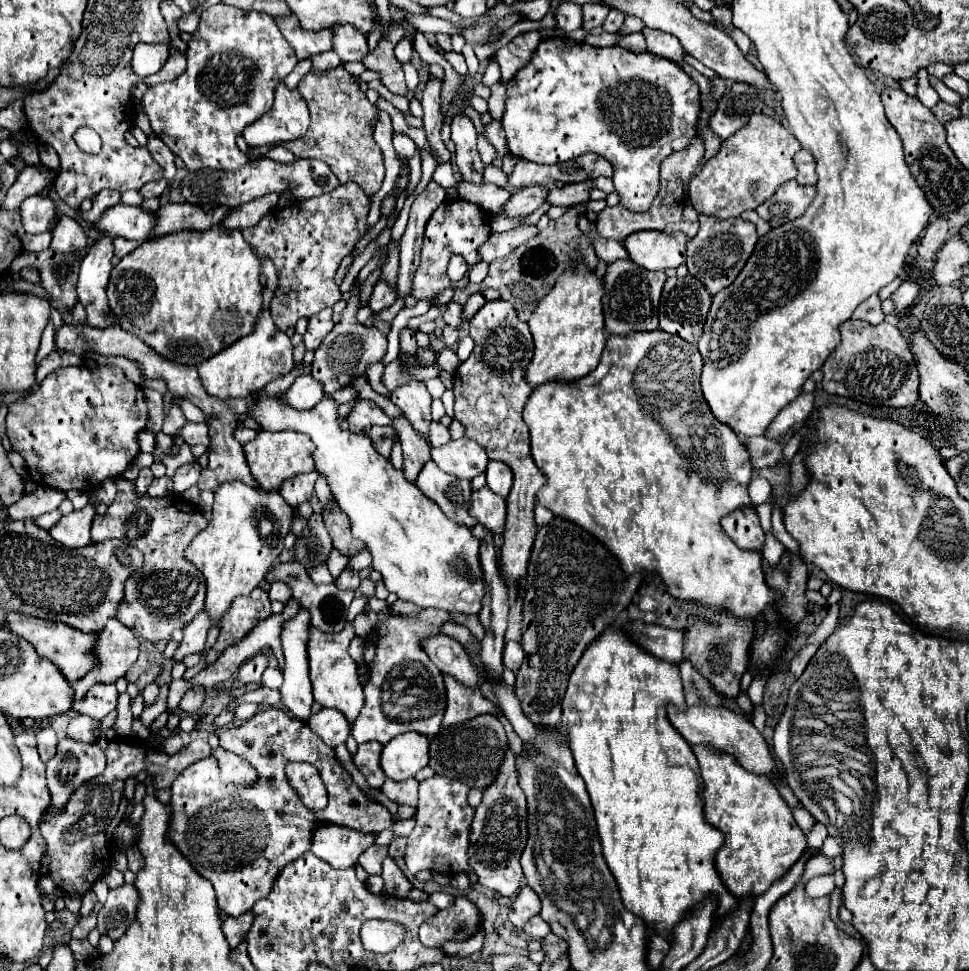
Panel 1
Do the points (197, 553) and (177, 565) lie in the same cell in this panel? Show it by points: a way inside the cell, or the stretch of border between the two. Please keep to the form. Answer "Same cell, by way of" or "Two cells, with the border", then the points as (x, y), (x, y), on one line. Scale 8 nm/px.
Two cells, with the border (205, 581), (203, 573), (199, 572), (199, 569), (195, 568), (195, 565), (186, 559), (184, 553), (187, 546), (190, 546), (191, 542), (206, 527)

